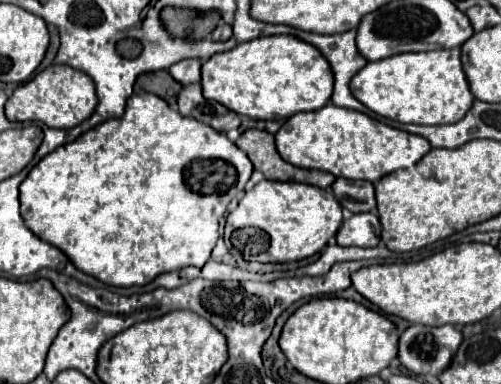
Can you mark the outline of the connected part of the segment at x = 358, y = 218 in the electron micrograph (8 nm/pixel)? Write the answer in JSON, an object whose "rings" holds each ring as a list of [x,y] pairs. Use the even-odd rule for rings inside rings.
{"rings":[[[357,213],[343,221],[337,243],[343,247],[375,247],[381,241],[381,223],[375,213]]]}

